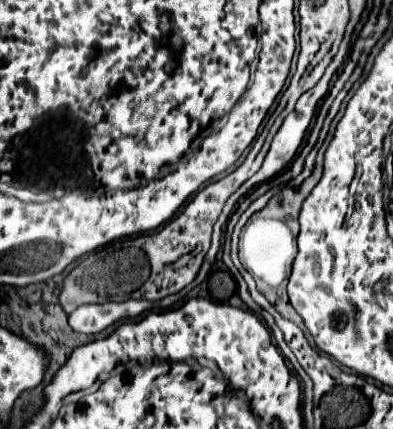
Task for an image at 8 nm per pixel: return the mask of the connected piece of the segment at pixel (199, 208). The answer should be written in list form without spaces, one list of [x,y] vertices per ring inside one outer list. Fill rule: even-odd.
[[[268,138],[256,140],[248,158],[232,174],[202,188],[192,198],[192,202],[184,208],[184,212],[180,216],[176,216],[174,220],[170,220],[164,228],[160,228],[154,234],[116,240],[116,242],[92,252],[88,258],[84,258],[64,278],[62,290],[58,294],[62,310],[66,314],[70,314],[80,304],[104,304],[106,300],[124,302],[126,298],[136,298],[136,300],[144,298],[144,300],[154,302],[154,300],[162,300],[170,294],[176,294],[184,286],[188,286],[200,270],[204,252],[208,252],[208,248],[210,248],[212,226],[218,220],[224,202],[250,176],[254,176],[260,170],[266,152],[268,152]]]

